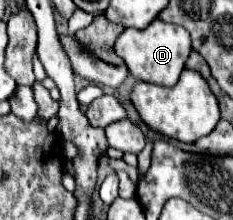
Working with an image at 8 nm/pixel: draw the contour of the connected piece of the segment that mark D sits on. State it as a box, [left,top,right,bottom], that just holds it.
[115,19,191,87]

